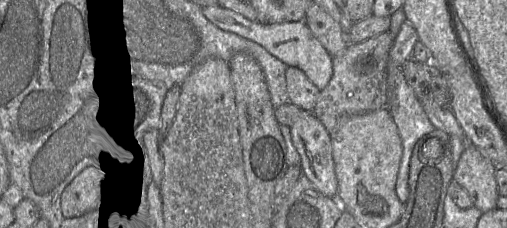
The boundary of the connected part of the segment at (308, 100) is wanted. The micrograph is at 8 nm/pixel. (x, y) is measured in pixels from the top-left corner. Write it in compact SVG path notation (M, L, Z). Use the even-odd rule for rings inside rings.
M288 66L286 70L287 92L290 102L306 111L313 111L320 90L297 67Z

